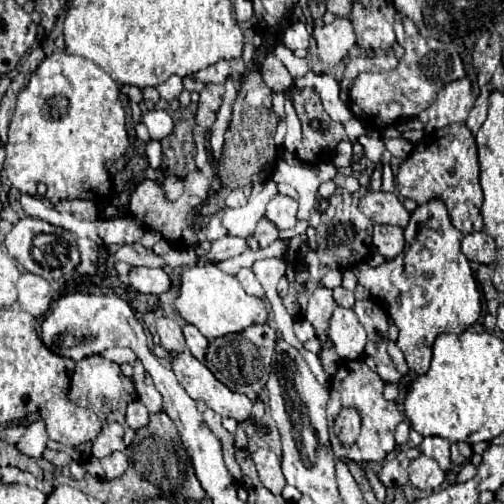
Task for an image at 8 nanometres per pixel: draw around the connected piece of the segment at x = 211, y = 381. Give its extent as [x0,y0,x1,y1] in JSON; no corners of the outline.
[174,353,252,423]

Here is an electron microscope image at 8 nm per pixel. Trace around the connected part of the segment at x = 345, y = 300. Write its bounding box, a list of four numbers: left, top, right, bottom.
[332,287,354,307]

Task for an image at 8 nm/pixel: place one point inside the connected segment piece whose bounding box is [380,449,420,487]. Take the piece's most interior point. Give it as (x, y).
(394, 474)

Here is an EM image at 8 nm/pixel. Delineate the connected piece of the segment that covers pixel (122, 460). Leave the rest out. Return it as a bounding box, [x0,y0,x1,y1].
[100,451,128,479]

